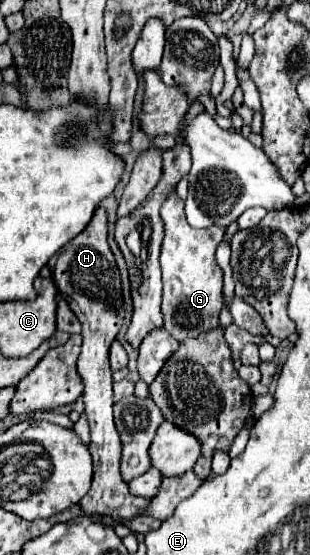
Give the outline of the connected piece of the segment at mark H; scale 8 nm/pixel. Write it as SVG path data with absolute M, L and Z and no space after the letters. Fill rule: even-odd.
M97 207L95 217L87 225L83 233L71 239L57 255L57 263L53 269L53 281L63 299L67 299L71 311L77 315L83 325L83 349L77 361L77 371L83 377L85 393L85 415L91 429L91 457L93 457L93 485L87 495L79 501L83 511L89 515L111 515L113 519L127 519L133 515L141 515L149 507L149 499L131 495L127 483L123 483L119 473L121 461L121 439L113 423L113 371L107 363L109 347L115 341L123 319L125 305L121 293L121 275L115 263L115 257L107 243L107 211Z

